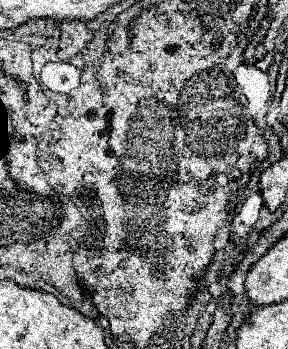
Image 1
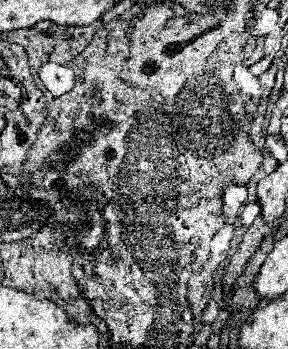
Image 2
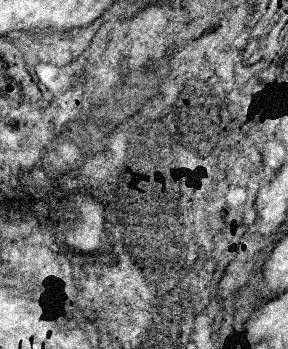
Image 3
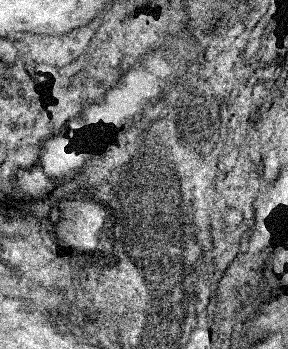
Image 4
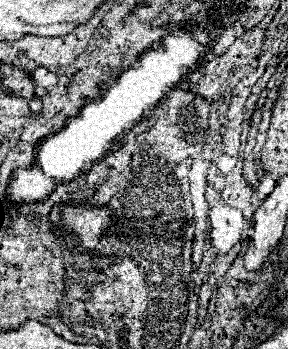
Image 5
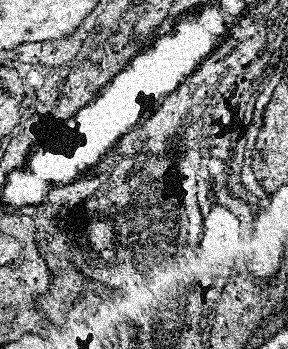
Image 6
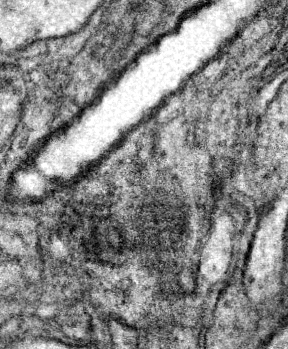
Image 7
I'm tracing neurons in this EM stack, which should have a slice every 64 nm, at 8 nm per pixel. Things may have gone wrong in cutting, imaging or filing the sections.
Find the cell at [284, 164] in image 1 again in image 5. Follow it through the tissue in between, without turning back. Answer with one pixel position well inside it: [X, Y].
[270, 218]

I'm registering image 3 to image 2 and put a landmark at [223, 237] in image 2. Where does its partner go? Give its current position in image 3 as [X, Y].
[223, 237]

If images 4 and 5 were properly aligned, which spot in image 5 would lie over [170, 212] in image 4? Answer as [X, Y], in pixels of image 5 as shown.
[170, 212]

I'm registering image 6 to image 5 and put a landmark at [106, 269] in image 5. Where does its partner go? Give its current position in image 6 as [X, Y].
[102, 272]

